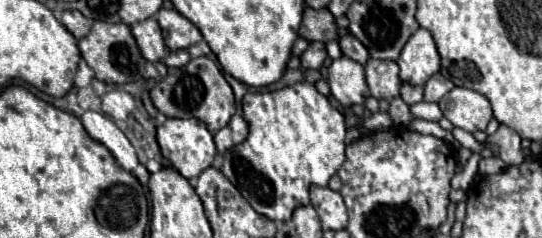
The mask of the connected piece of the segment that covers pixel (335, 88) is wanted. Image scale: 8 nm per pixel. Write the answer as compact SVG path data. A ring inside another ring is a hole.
M349 57L335 59L327 69L327 79L331 95L345 107L361 105L365 103L365 97L369 97L363 65Z

